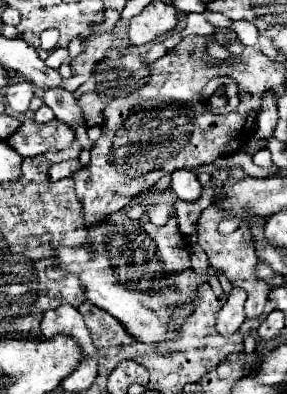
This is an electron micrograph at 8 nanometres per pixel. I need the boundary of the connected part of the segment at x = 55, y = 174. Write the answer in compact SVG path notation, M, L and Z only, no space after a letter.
M79 159L73 161L63 161L63 163L55 163L49 167L49 181L59 181L63 177L69 177L69 173L73 173L73 169L81 167Z

